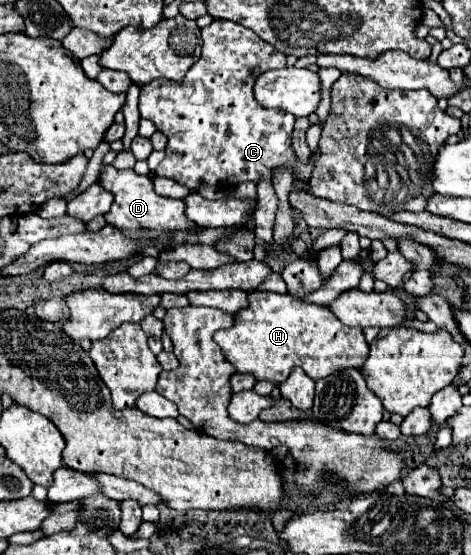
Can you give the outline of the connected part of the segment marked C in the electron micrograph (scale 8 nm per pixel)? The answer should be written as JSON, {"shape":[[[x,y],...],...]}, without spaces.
{"shape":[[[213,21],[209,27],[201,29],[203,37],[203,53],[197,65],[189,69],[183,83],[175,81],[151,81],[149,85],[141,85],[139,95],[139,113],[143,119],[151,119],[157,129],[167,135],[165,159],[155,169],[157,175],[175,179],[189,189],[197,191],[201,185],[213,185],[219,189],[235,189],[243,181],[259,181],[259,177],[271,179],[275,167],[289,163],[293,169],[295,155],[291,149],[291,131],[295,117],[279,111],[265,109],[257,103],[253,95],[255,79],[269,71],[285,67],[285,53],[277,53],[271,45],[265,45],[251,29],[235,23],[235,21]]]}

